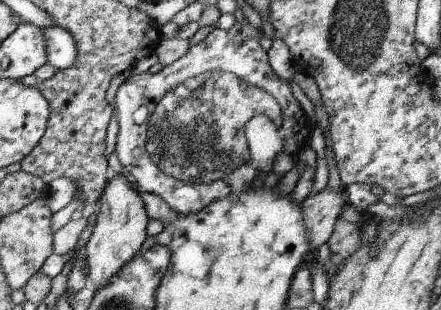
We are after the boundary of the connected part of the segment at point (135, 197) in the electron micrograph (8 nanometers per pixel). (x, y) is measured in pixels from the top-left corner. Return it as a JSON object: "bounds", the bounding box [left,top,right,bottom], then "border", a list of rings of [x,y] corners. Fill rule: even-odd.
{"bounds":[86,173,147,289],"border":[[[126,173],[112,174],[106,182],[103,194],[99,199],[99,213],[97,214],[93,233],[86,245],[89,266],[89,285],[93,289],[105,286],[109,279],[113,278],[123,264],[125,264],[137,251],[147,238],[147,218],[145,204],[139,196],[139,192],[131,186],[131,182],[125,178]]]}

